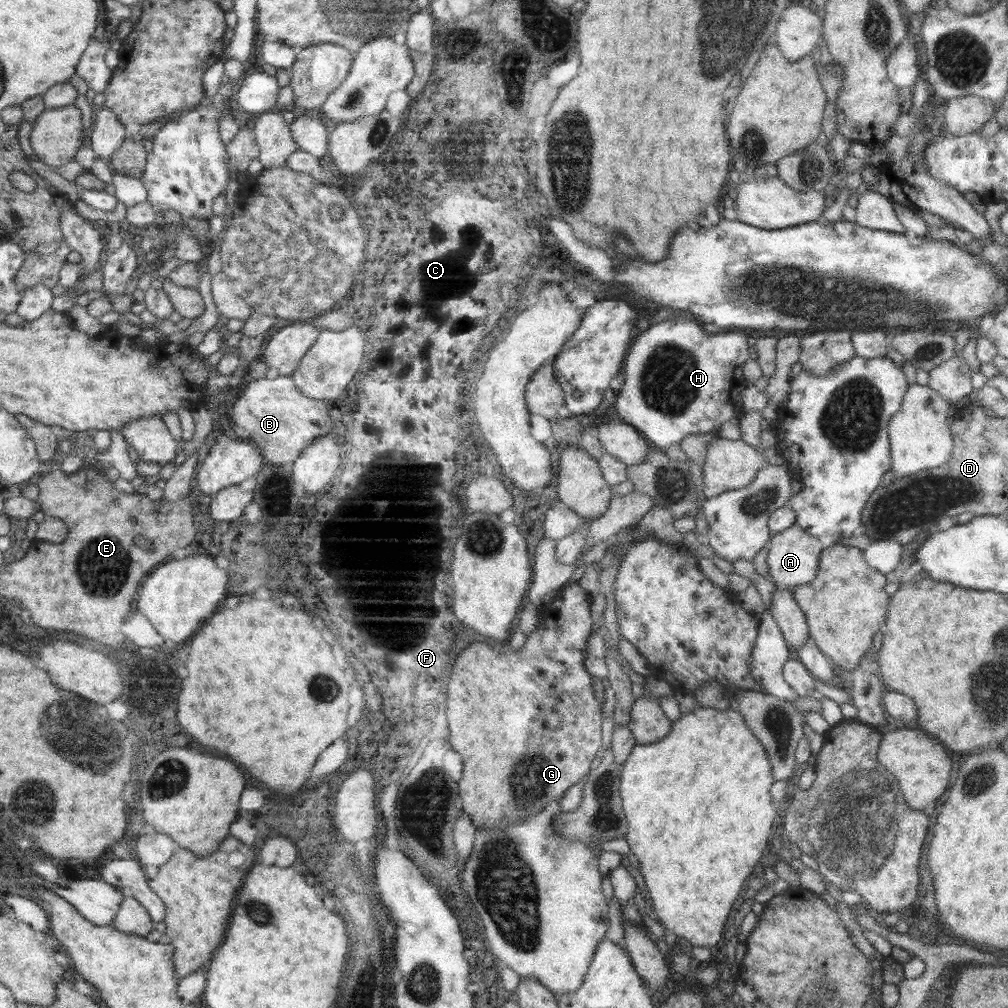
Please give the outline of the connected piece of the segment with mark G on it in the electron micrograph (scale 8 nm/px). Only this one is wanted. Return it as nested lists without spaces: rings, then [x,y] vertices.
[[[573,583],[570,586],[564,586],[559,595],[546,606],[542,606],[539,610],[539,616],[543,619],[541,625],[526,636],[524,646],[515,651],[511,648],[509,651],[495,649],[490,644],[482,644],[482,642],[474,642],[470,646],[466,646],[458,658],[456,658],[456,666],[452,668],[452,678],[448,682],[448,726],[450,726],[450,744],[452,748],[462,756],[464,762],[464,772],[462,772],[462,780],[458,782],[460,786],[459,795],[461,798],[462,810],[470,814],[472,824],[474,826],[482,826],[482,828],[502,828],[508,826],[512,822],[519,822],[525,816],[536,814],[552,801],[558,801],[563,797],[564,792],[573,784],[576,784],[589,774],[592,768],[592,761],[596,754],[602,751],[602,707],[603,705],[596,700],[593,694],[593,684],[596,681],[584,666],[586,657],[586,639],[591,634],[592,615],[590,614],[590,605],[592,596],[580,587],[579,583]]]

